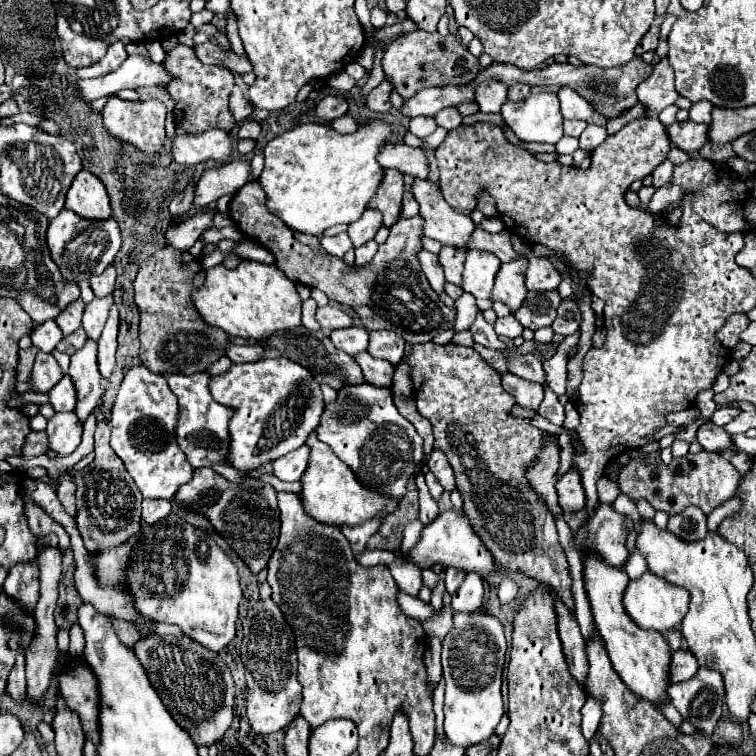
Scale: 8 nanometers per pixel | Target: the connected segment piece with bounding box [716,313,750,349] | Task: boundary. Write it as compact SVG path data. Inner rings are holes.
M734 313L734 315L730 315L728 319L726 319L726 323L724 323L724 327L716 333L716 337L720 339L720 343L724 345L724 347L728 347L728 349L732 349L734 345L736 345L736 341L734 339L740 339L740 333L744 331L744 327L748 327L748 317L744 315L744 313Z

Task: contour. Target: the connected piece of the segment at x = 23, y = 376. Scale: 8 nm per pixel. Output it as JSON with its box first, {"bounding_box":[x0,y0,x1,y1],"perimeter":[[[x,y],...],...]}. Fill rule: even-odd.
{"bounding_box":[16,347,40,381],"perimeter":[[[30,347],[30,349],[20,349],[18,351],[18,365],[16,365],[16,379],[18,381],[28,381],[28,371],[32,369],[34,357],[40,349],[38,347]]]}

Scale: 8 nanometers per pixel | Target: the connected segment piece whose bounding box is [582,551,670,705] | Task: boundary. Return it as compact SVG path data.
M586 551L582 555L582 565L584 565L584 571L582 571L584 589L586 589L586 595L590 601L594 629L600 635L600 639L608 651L614 671L628 685L628 689L634 691L636 695L640 695L642 699L648 699L654 705L658 705L660 701L666 701L668 683L664 683L664 675L668 675L668 659L670 659L668 643L660 633L644 631L644 629L636 627L630 619L626 619L624 607L620 605L624 587L628 585L626 571L604 563L592 551Z

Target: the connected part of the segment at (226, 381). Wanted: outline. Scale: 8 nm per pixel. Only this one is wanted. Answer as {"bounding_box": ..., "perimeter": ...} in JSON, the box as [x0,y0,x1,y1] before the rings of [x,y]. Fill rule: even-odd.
{"bounding_box":[208,357,324,473],"perimeter":[[[282,357],[236,363],[228,371],[214,375],[208,387],[212,399],[234,409],[228,423],[230,443],[226,461],[240,473],[254,471],[262,463],[276,461],[302,447],[308,435],[318,427],[324,409],[320,383],[314,381],[308,369]]]}

